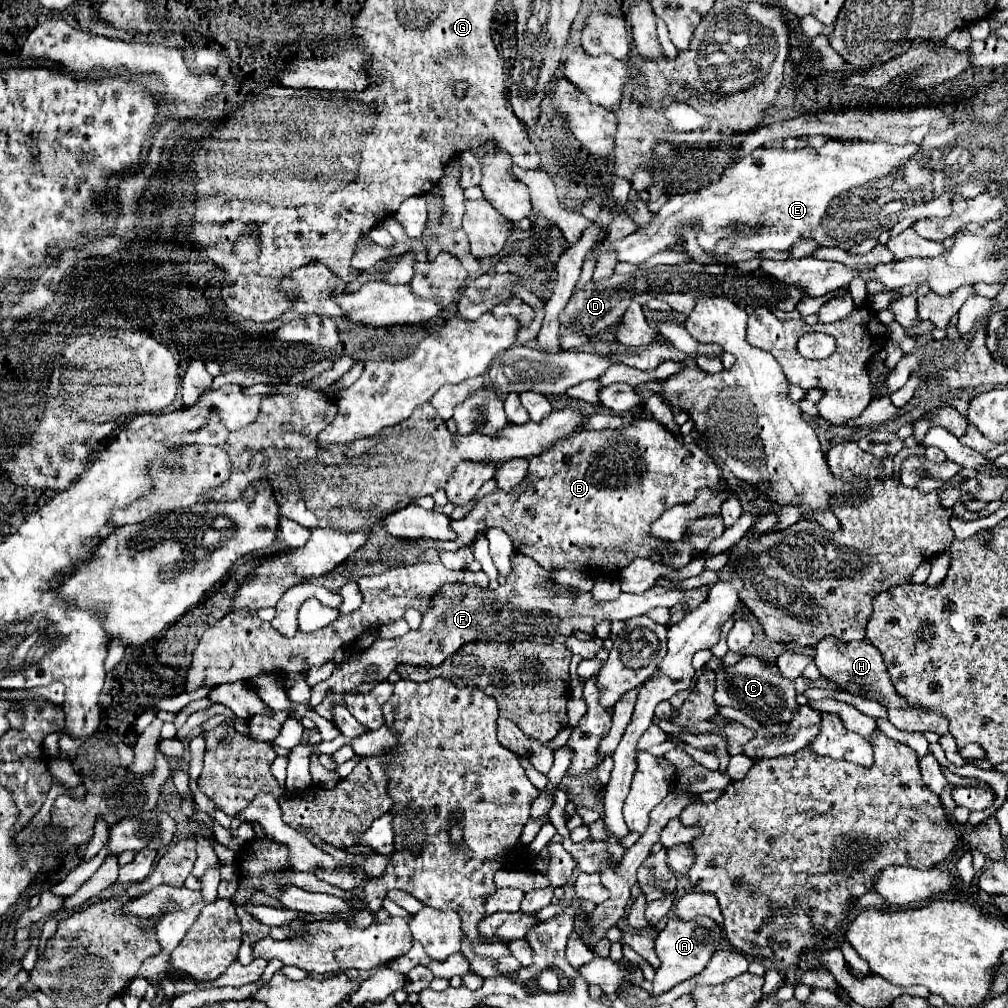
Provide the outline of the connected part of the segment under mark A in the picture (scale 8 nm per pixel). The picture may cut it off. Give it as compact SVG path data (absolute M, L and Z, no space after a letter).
M670 918L666 928L656 938L656 954L662 960L662 966L656 970L654 976L654 996L668 992L672 986L700 974L712 954L718 950L720 942L724 940L724 932L720 924L698 924L698 918L682 920Z

